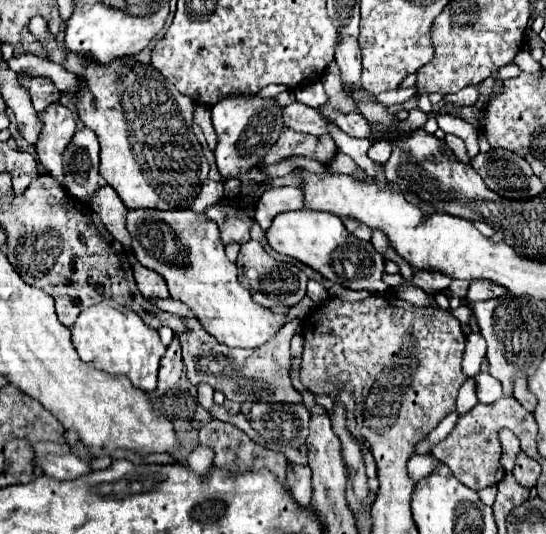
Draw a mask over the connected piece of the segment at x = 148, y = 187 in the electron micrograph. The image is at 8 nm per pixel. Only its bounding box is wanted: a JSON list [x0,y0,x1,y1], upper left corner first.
[76,58,208,210]

